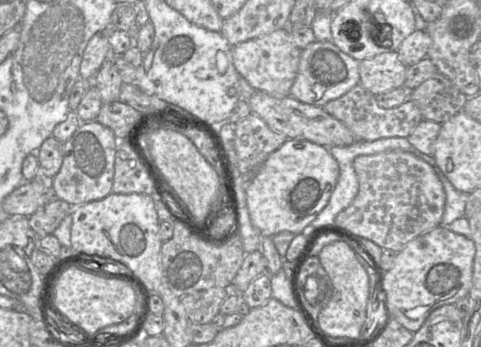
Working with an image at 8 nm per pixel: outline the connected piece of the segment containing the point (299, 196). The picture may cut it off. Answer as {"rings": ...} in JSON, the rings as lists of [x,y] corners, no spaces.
{"rings":[[[287,139],[272,152],[246,186],[246,203],[253,226],[263,237],[273,237],[280,232],[295,235],[307,232],[309,225],[328,204],[339,177],[339,165],[329,149],[301,139]]]}

